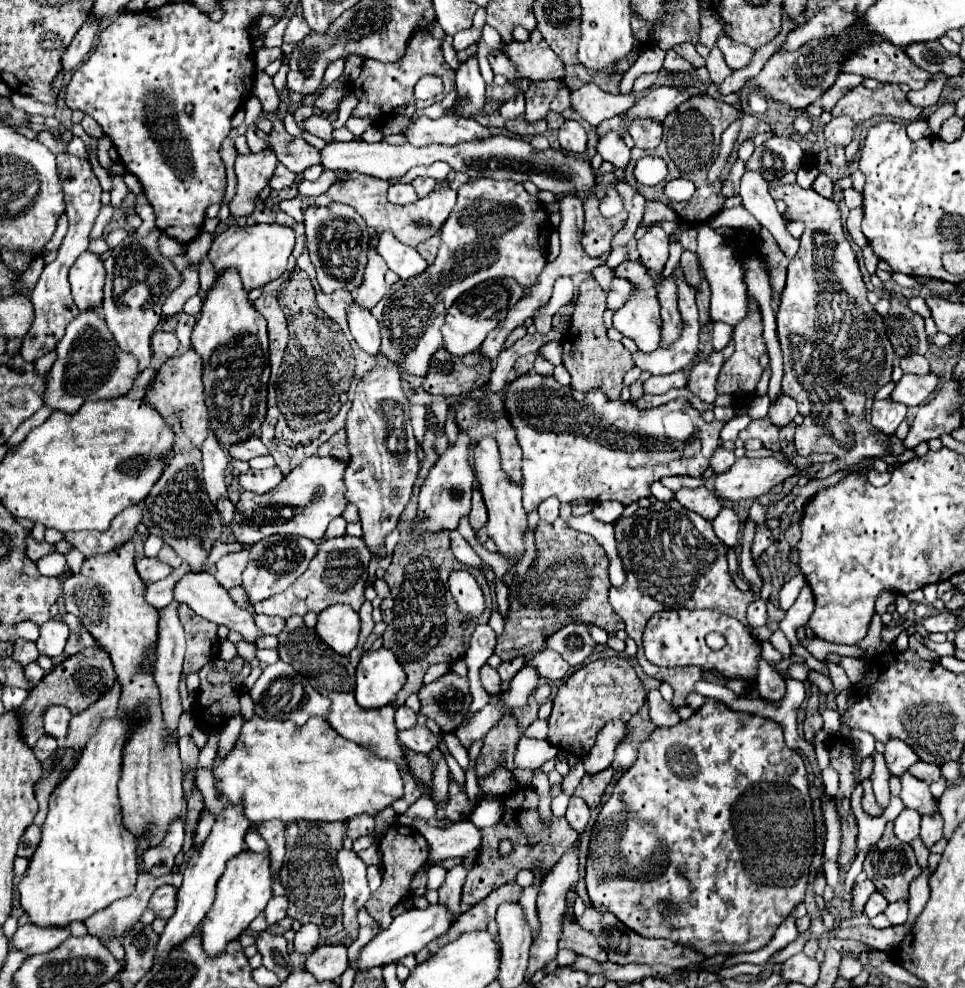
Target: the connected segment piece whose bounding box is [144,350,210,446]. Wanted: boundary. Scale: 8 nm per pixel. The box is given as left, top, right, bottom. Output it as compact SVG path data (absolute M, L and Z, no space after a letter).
M186 350L180 356L172 356L166 364L162 364L152 380L152 390L144 398L148 404L152 404L164 418L166 416L178 416L182 420L182 430L186 436L196 444L202 446L208 434L208 408L204 402L204 388L202 388L202 360L194 350Z

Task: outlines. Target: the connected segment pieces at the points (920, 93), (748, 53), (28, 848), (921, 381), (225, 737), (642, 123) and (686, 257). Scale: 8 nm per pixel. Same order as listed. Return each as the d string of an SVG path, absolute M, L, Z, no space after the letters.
M936 74L934 80L928 82L926 88L916 90L916 92L910 90L910 92L906 94L908 102L914 104L914 106L918 106L918 108L930 108L930 106L934 106L934 104L938 102L938 98L940 98L940 92L944 90L944 82L946 82L946 80L948 80L948 78L946 78L944 74Z
M720 34L720 36L718 36L716 48L724 54L724 60L726 60L726 64L728 64L732 70L738 70L738 68L748 66L750 58L752 58L752 52L754 52L752 48L734 42L734 40L732 40L730 36L726 36L726 34Z
M30 824L26 828L26 832L22 834L20 838L20 846L18 846L18 856L24 856L24 858L30 858L34 854L34 850L38 848L38 842L40 842L40 828L36 824Z
M904 374L902 380L896 384L894 392L890 394L890 400L896 400L906 406L920 406L938 386L938 376L928 374L928 376L912 376Z
M236 716L236 718L232 718L232 720L226 724L226 728L220 732L218 754L216 754L216 758L218 758L218 760L224 760L224 758L228 756L228 752L234 748L236 740L238 740L238 736L240 736L242 722L244 722L244 720L242 720L242 716Z
M648 118L634 120L628 126L628 132L634 138L638 148L650 150L650 148L656 148L662 140L662 122L660 120L648 120Z
M684 250L680 266L682 266L682 272L684 272L686 284L696 290L698 284L700 284L700 270L698 270L698 264L696 264L696 254L690 252L690 250Z

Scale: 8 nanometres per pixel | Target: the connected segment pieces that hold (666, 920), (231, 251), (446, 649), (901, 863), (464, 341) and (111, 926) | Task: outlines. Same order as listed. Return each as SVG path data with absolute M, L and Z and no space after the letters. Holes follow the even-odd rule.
M706 698L706 704L700 710L696 710L696 714L690 720L682 720L672 728L658 728L646 742L640 744L638 760L628 772L622 774L610 798L604 802L592 828L588 860L586 860L586 876L584 876L586 890L592 906L598 912L614 914L620 922L624 922L630 930L634 930L644 938L646 936L668 938L672 942L696 948L706 958L718 952L722 954L754 952L770 942L774 930L780 926L780 920L784 920L794 910L794 906L804 900L810 864L814 856L814 838L816 832L814 832L812 802L808 796L806 768L800 754L784 744L782 728L768 718L732 712L722 702Z
M254 224L254 226L230 226L222 232L208 252L216 272L226 268L236 268L242 276L242 284L246 290L262 288L268 282L276 280L284 274L288 256L294 248L294 230L280 224Z
M414 488L414 496L412 496L408 508L402 512L400 522L398 522L400 540L398 540L394 552L392 552L392 562L390 562L390 566L386 568L386 574L384 574L384 580L390 586L390 596L386 600L382 600L382 606L380 606L384 622L386 622L384 646L390 648L398 656L398 660L400 660L400 664L406 670L406 676L408 676L406 686L398 692L396 706L400 706L412 692L420 690L420 684L422 684L422 678L424 678L428 666L438 664L438 662L454 664L456 660L464 658L464 654L468 650L468 644L470 644L470 636L474 632L474 628L468 628L468 630L462 628L462 624L460 624L462 622L462 614L458 610L456 600L450 594L450 588L448 588L448 576L454 570L464 570L466 568L466 570L474 572L474 568L468 568L468 566L460 564L454 558L454 554L450 552L450 536L448 536L448 532L444 532L444 536L436 536L436 540L412 540L412 536L408 536L408 524L412 524L412 516L414 514L416 514L416 488Z
M886 824L884 836L868 852L864 860L864 872L876 884L876 890L890 902L908 900L908 886L914 878L922 874L912 848L902 852L902 842L896 840L892 824Z
M498 278L498 280L486 280L472 290L464 292L448 310L446 322L442 326L444 346L454 356L464 356L468 352L476 352L490 330L498 326L498 322L506 316L506 312L524 296L524 288L514 278ZM470 300L470 302L462 302Z
M146 838L138 840L140 852L138 852L138 882L136 882L136 890L134 894L116 900L114 904L110 904L108 908L94 912L88 920L84 920L84 926L88 928L88 934L100 936L102 942L108 936L122 936L122 932L126 932L146 910L148 900L152 896L152 892L162 886L162 884L174 884L180 886L180 880L176 880L176 876L160 876L154 878L148 874L148 870L142 864L142 854L150 848Z

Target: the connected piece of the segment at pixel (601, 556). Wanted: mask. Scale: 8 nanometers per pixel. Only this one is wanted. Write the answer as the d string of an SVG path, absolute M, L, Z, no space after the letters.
M562 518L552 524L540 520L536 526L536 560L526 576L508 588L510 604L504 614L504 632L496 636L494 654L502 660L512 660L520 654L532 656L544 648L546 638L574 620L594 624L608 634L624 630L622 618L608 602L608 590L612 588L608 564L604 548L590 534L566 526Z

